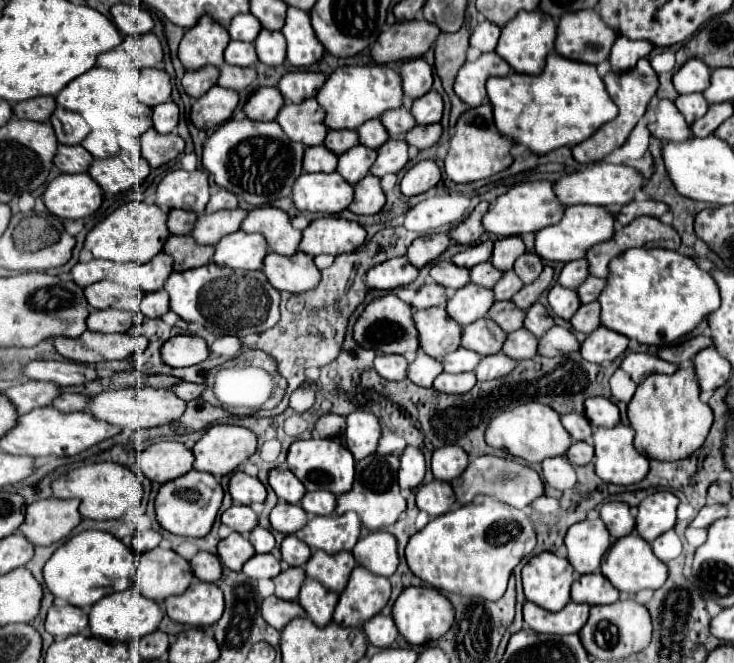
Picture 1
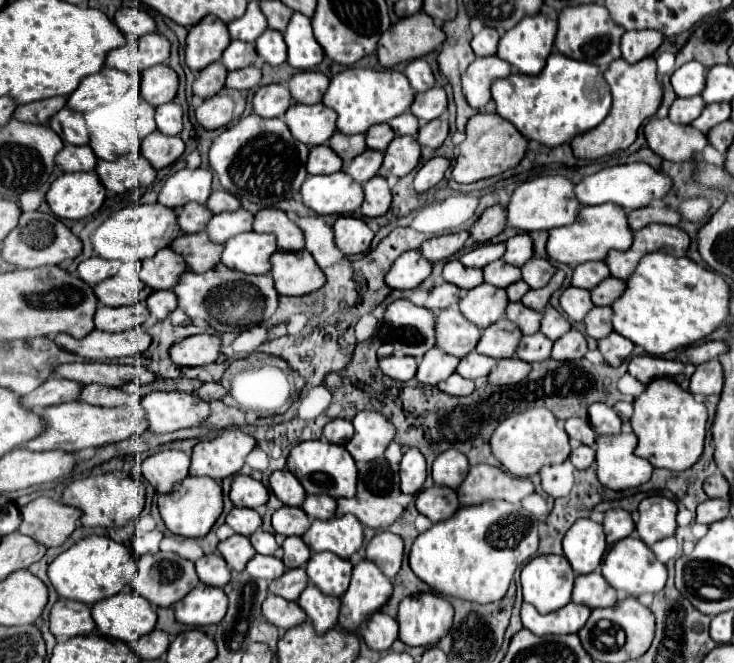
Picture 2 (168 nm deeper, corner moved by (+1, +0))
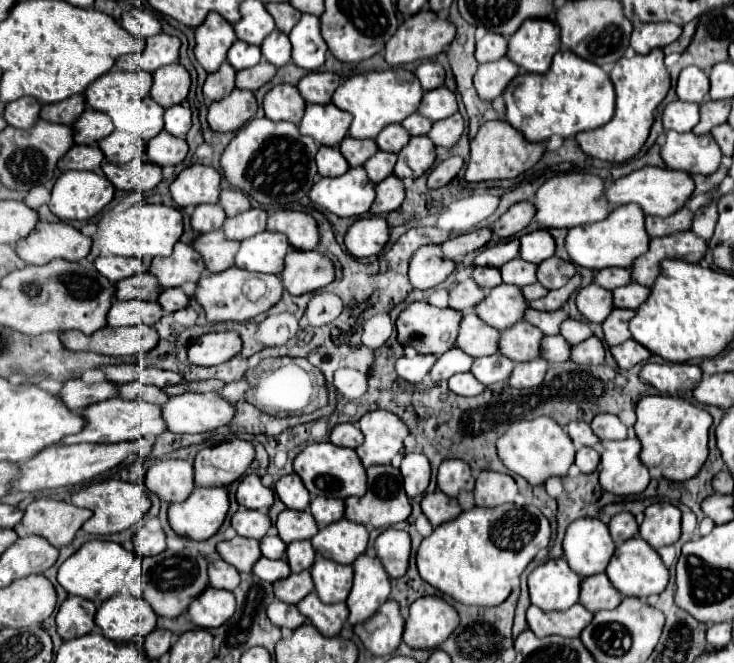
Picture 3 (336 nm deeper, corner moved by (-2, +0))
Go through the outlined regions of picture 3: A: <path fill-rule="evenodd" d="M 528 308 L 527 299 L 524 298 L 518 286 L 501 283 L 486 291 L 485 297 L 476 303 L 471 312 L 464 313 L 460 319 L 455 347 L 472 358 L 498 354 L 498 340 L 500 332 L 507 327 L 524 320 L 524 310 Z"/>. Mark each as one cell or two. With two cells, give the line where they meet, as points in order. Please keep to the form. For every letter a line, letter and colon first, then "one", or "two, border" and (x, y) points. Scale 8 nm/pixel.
A: two, border (472, 311), (486, 323), (499, 332)

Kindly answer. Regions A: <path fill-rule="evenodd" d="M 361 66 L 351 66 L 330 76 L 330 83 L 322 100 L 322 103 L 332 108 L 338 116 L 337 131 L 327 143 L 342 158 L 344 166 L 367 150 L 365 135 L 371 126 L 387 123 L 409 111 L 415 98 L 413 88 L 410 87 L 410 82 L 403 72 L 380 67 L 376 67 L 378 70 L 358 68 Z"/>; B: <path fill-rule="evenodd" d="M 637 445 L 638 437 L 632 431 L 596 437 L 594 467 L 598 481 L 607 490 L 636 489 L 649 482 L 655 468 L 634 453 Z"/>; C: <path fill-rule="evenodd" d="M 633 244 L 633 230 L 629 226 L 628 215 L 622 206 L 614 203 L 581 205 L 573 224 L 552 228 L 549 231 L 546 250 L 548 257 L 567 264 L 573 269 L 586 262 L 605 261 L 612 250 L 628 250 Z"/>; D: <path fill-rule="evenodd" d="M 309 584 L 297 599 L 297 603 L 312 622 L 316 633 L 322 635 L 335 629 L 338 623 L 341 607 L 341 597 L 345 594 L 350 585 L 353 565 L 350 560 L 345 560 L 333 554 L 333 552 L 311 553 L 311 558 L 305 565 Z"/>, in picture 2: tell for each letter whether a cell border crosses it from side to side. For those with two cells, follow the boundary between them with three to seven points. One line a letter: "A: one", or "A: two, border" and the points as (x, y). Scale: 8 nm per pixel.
A: two, border (337, 131), (347, 134), (362, 133), (364, 135)
B: one
C: one
D: two, border (309, 583), (312, 583), (322, 593), (340, 597)

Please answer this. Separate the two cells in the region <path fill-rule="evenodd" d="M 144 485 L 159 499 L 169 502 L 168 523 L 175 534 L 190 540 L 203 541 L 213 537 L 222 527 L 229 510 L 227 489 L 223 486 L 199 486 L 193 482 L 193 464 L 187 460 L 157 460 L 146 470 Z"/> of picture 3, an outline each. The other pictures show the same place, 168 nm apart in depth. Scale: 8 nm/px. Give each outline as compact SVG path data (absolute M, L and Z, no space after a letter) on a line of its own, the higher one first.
M157 460L146 470L144 485L169 503L187 499L193 488L193 464L187 460Z
M195 485L187 499L170 503L168 523L175 534L195 541L213 537L230 507L227 491L223 486Z

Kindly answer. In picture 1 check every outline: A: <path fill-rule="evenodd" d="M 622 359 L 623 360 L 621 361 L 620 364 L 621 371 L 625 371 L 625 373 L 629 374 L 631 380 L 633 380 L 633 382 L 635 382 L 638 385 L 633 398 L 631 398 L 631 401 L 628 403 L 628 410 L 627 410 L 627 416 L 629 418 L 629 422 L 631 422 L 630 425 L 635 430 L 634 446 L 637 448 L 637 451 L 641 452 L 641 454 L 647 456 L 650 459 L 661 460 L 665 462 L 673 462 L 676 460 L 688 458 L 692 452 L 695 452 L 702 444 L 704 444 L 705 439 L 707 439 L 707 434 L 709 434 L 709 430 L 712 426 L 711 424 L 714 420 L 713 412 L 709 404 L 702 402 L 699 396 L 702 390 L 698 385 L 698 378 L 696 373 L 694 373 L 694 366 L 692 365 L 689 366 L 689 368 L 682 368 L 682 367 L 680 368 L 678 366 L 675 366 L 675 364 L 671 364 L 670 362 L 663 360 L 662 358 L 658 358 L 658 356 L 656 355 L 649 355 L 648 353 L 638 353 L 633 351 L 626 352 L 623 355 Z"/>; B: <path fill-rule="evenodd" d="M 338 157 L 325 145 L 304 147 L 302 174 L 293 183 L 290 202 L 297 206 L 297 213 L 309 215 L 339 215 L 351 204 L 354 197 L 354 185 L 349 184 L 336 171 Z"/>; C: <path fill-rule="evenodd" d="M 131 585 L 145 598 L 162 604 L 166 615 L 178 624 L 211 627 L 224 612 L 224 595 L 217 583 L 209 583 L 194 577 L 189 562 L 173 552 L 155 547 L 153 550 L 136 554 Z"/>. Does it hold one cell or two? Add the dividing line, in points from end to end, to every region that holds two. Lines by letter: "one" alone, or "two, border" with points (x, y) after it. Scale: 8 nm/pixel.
A: two, border (678, 367), (669, 374), (662, 372), (652, 373), (638, 385)
B: two, border (302, 171), (319, 172), (335, 171)
C: two, border (195, 578), (183, 593), (169, 595), (162, 603)

